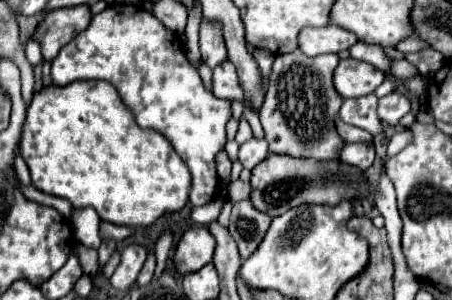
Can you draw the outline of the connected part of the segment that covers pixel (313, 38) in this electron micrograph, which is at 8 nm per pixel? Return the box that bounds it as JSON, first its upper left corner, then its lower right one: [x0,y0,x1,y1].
[299,25,357,57]

